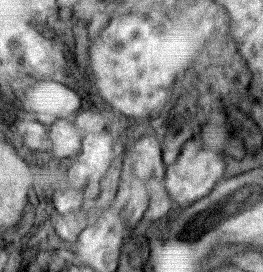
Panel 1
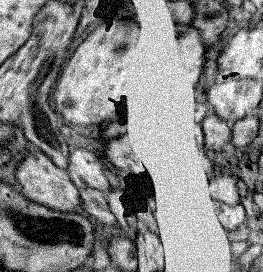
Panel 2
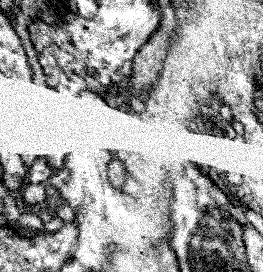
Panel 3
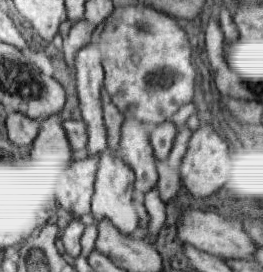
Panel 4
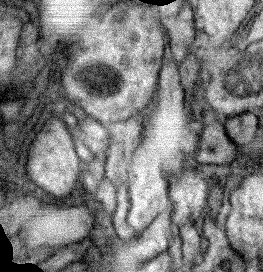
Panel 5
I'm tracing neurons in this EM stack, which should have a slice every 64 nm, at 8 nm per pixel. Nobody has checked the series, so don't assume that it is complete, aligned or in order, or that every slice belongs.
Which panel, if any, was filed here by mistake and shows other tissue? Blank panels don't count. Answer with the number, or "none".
3

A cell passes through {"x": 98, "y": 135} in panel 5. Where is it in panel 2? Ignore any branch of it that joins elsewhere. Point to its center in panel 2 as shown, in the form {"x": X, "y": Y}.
{"x": 87, "y": 172}

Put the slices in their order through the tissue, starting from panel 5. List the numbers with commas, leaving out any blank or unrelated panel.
5, 4, 1, 2

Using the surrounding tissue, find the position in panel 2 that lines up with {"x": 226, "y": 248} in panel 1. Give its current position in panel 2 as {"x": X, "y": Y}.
{"x": 6, "y": 255}

